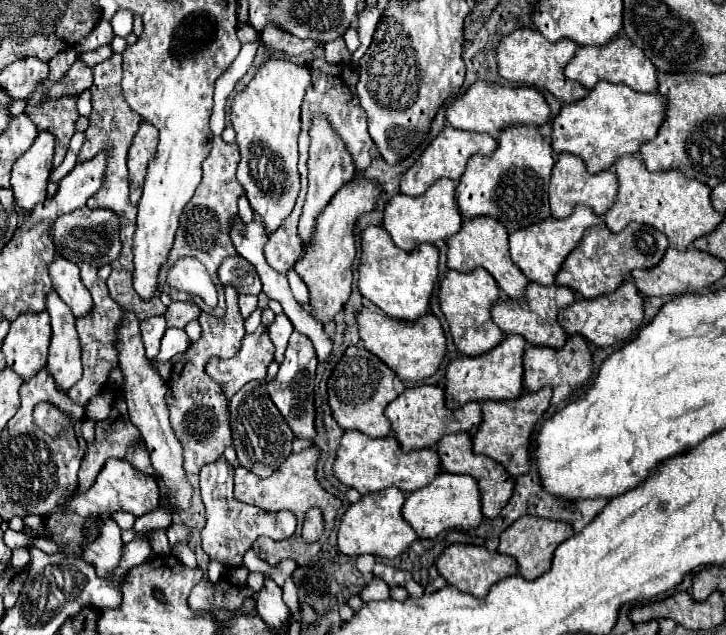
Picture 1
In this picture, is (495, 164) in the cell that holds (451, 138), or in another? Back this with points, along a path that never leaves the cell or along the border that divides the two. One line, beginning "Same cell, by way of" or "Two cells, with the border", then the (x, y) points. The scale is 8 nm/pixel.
Two cells, with the border (457, 183), (463, 177), (470, 159), (475, 157), (475, 154), (491, 156), (491, 154), (495, 153), (495, 150), (499, 147), (497, 136)

